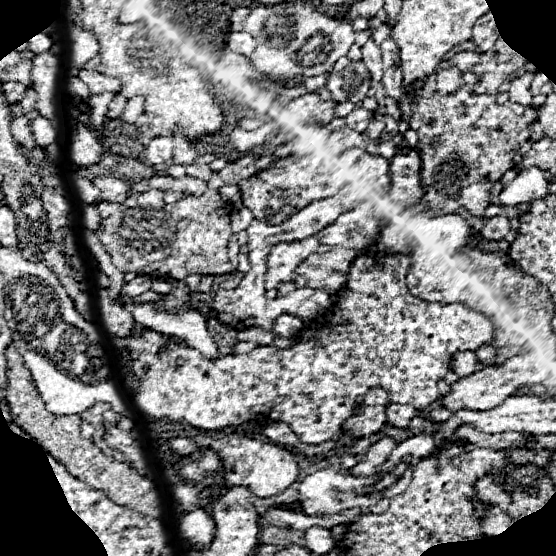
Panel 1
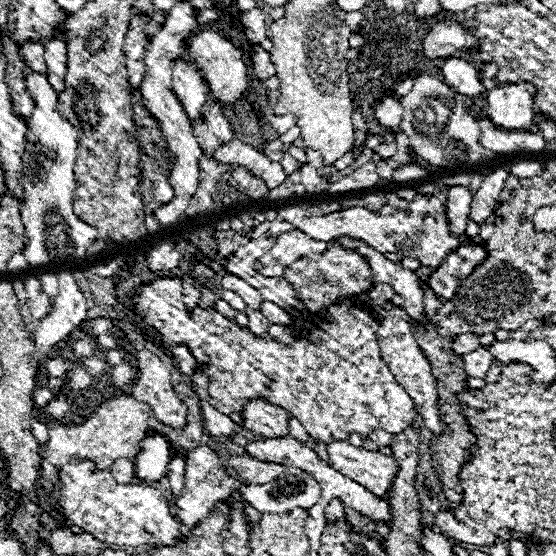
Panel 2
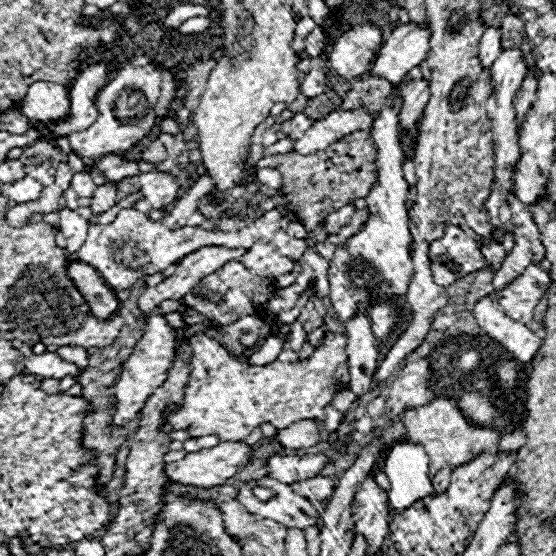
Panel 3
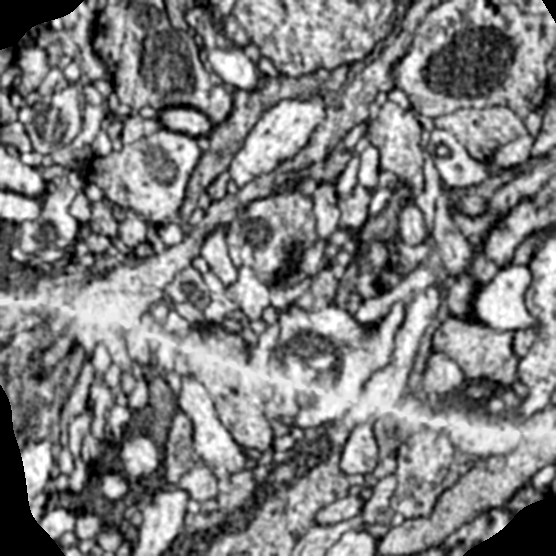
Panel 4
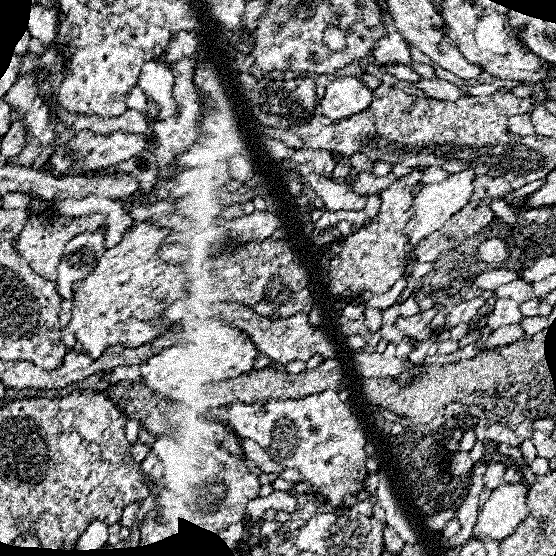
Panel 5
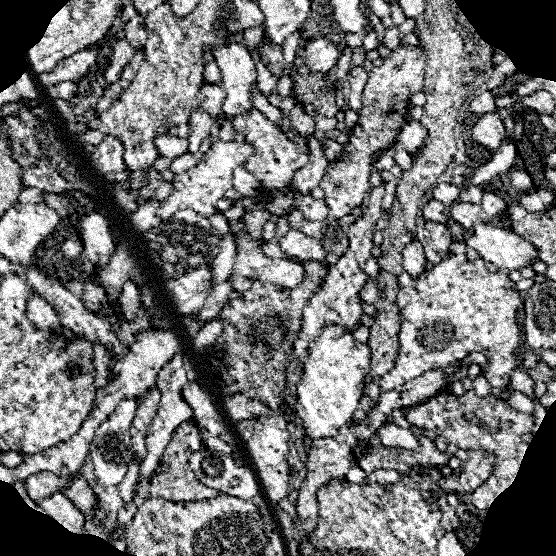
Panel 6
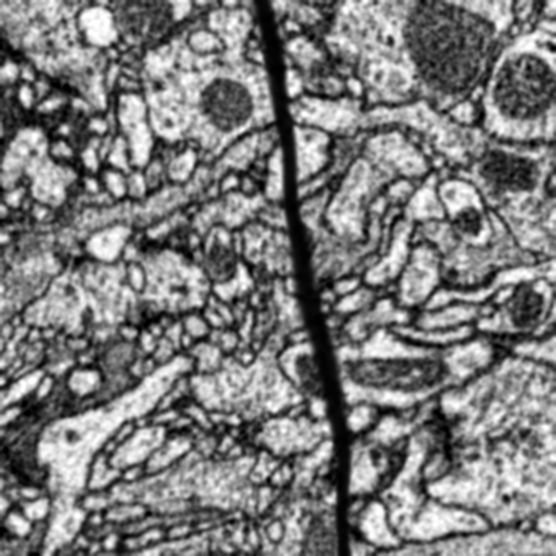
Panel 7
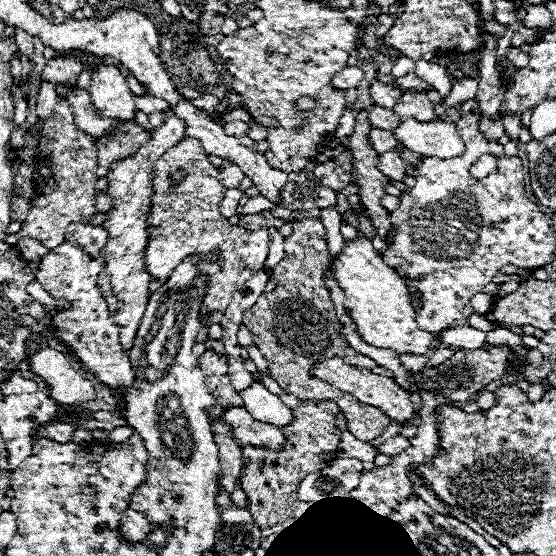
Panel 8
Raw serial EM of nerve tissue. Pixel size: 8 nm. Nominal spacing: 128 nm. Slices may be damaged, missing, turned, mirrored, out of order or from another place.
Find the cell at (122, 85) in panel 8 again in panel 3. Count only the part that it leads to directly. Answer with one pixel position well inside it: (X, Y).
(337, 125)

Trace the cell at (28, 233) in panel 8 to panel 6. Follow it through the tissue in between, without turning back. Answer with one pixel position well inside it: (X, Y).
(172, 70)

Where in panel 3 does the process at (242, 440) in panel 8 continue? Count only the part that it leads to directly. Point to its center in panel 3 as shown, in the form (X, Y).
(209, 467)

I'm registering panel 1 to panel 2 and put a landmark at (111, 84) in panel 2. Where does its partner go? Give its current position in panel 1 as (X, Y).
(58, 215)

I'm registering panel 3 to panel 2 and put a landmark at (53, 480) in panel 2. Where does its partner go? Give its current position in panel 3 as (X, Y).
(494, 492)

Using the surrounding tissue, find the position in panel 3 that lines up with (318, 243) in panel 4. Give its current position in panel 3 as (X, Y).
(276, 341)

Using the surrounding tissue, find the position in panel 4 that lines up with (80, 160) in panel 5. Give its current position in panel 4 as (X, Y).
(517, 206)

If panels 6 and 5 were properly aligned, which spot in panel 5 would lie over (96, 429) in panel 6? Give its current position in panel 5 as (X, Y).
(93, 131)

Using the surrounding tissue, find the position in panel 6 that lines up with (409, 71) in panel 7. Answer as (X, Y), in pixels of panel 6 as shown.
(345, 531)

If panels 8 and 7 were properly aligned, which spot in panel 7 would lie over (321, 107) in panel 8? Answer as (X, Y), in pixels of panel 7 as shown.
(136, 259)

